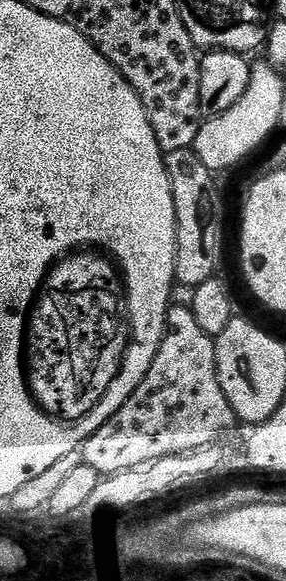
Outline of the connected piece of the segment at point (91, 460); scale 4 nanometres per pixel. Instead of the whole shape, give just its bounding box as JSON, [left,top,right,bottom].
[81,305,236,476]

